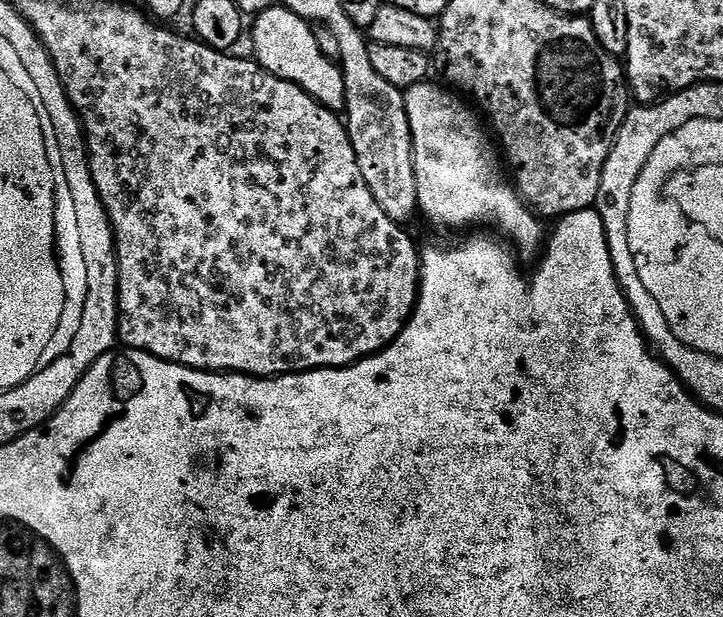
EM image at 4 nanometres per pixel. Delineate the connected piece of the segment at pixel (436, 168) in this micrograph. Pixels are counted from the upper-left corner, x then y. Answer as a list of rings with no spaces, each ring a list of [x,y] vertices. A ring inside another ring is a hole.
[[[432,83],[416,84],[404,92],[406,114],[412,131],[419,211],[422,216],[424,212],[430,223],[440,228],[472,228],[475,224],[493,224],[501,232],[501,237],[509,236],[516,243],[515,251],[521,257],[524,255],[526,259],[535,261],[541,255],[546,240],[546,228],[544,232],[540,225],[543,224],[541,217],[521,200],[519,192],[502,171],[501,157],[481,117],[462,102],[459,95],[439,83]]]

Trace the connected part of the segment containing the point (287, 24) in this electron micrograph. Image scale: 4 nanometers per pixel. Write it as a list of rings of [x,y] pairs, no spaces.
[[[273,6],[251,21],[250,40],[252,36],[252,48],[256,51],[254,59],[270,75],[277,76],[280,80],[288,80],[291,84],[297,84],[303,92],[308,92],[331,112],[343,113],[346,98],[344,73],[332,56],[321,52],[312,33],[312,27],[309,21],[303,20],[289,8]]]

